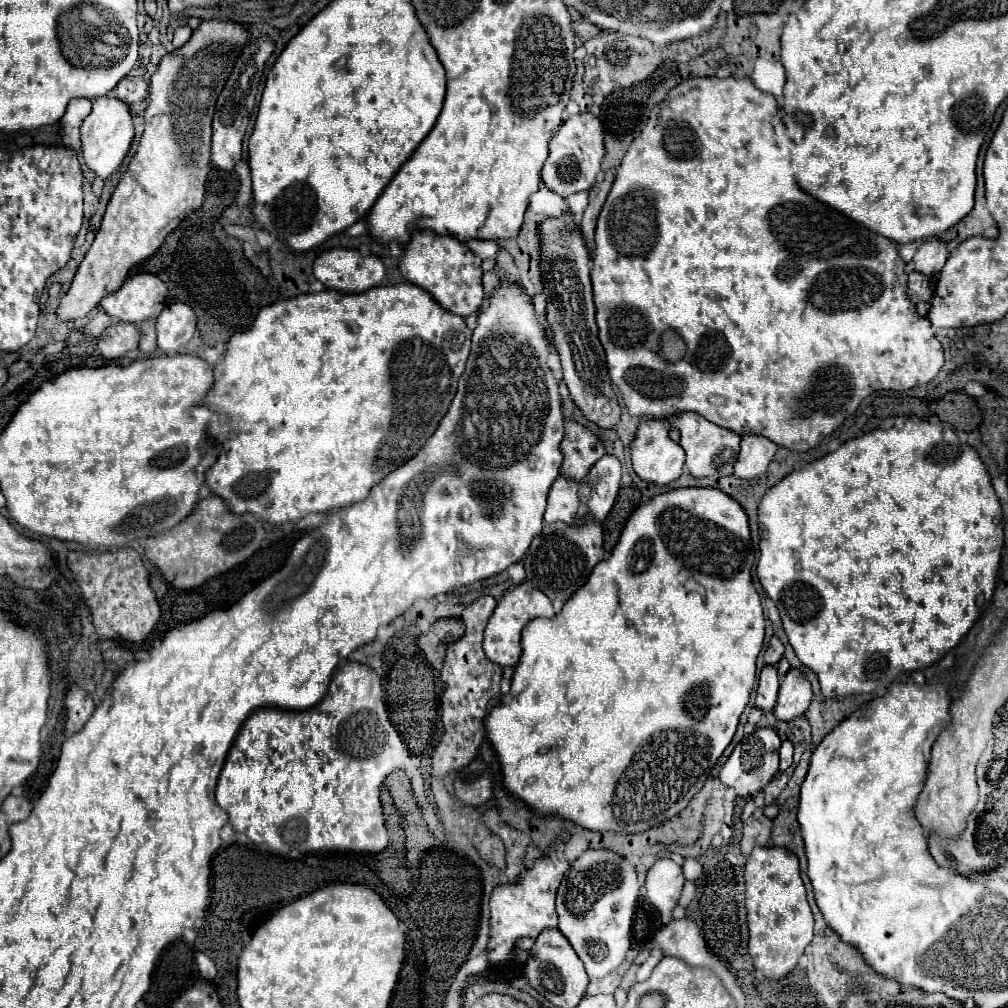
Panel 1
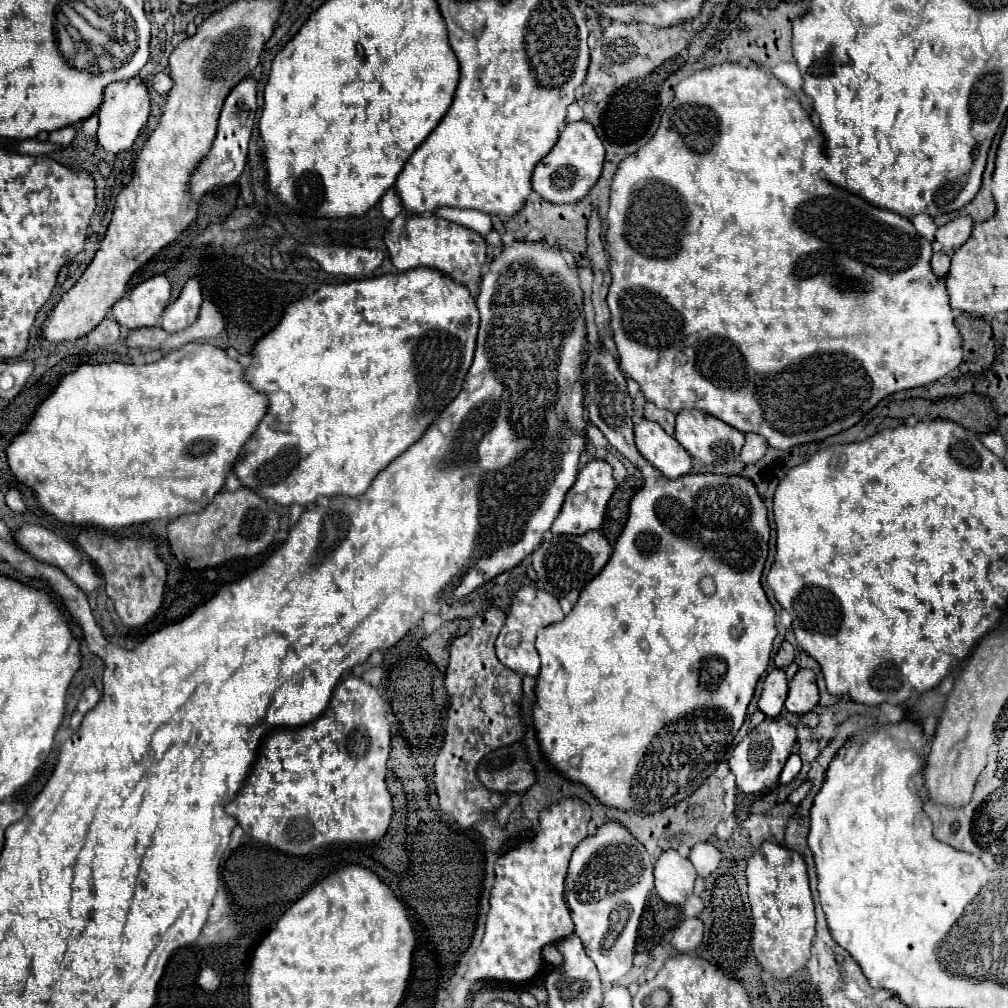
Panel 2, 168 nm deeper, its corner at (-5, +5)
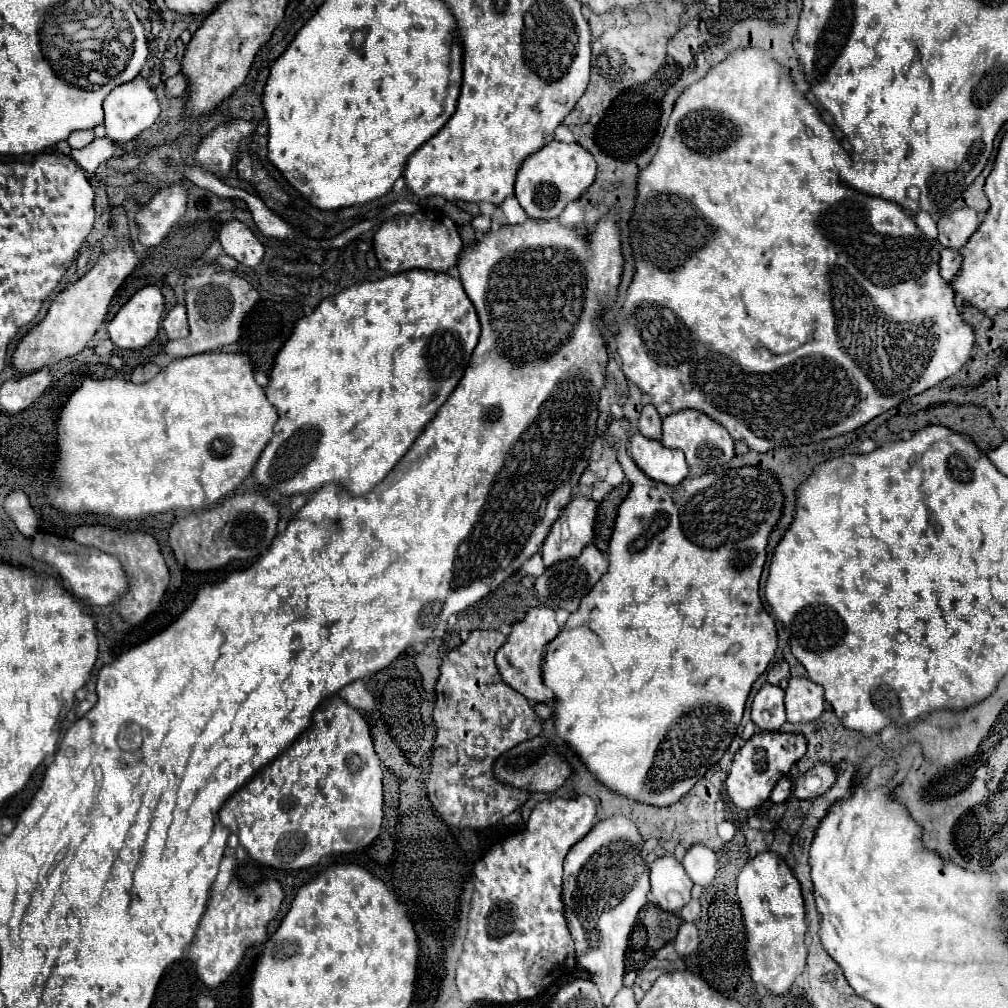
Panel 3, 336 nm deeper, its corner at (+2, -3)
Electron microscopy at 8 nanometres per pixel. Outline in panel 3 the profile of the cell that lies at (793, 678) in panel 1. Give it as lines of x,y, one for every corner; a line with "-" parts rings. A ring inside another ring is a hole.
789,677
789,687
785,689
785,709
787,721
815,721
825,711
823,687
803,679
803,677

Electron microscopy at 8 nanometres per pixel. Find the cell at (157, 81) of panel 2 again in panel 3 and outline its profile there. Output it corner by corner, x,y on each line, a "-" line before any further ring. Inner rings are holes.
181,73
175,75
175,77
171,77
171,79
167,79
167,83
165,83
165,91
167,91
169,95
173,95
173,97
181,97
181,95
185,95
187,87
189,87
187,77
181,75

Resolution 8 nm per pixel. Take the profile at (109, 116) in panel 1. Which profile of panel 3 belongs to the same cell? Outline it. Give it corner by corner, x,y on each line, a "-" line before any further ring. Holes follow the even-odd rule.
135,77
129,83
123,83
115,87
103,101
103,111
105,111
105,129
107,137
115,143
127,143
135,139
141,131
149,129
157,117
159,117
159,103
155,97
155,91
151,89
149,81
143,77

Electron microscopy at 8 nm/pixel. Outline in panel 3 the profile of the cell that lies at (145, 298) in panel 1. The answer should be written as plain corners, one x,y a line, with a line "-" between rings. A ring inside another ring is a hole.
147,285
139,289
121,309
119,313
107,323
107,331
111,335
111,341
119,349
143,349
147,347
159,331
159,321
165,313
165,299
161,295
161,289
157,285

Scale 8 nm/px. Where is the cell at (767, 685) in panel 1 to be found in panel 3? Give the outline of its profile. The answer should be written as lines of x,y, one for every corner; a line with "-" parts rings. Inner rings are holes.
765,683
751,703
751,719
763,731
779,731
785,723
785,707
783,707
785,691
777,685

